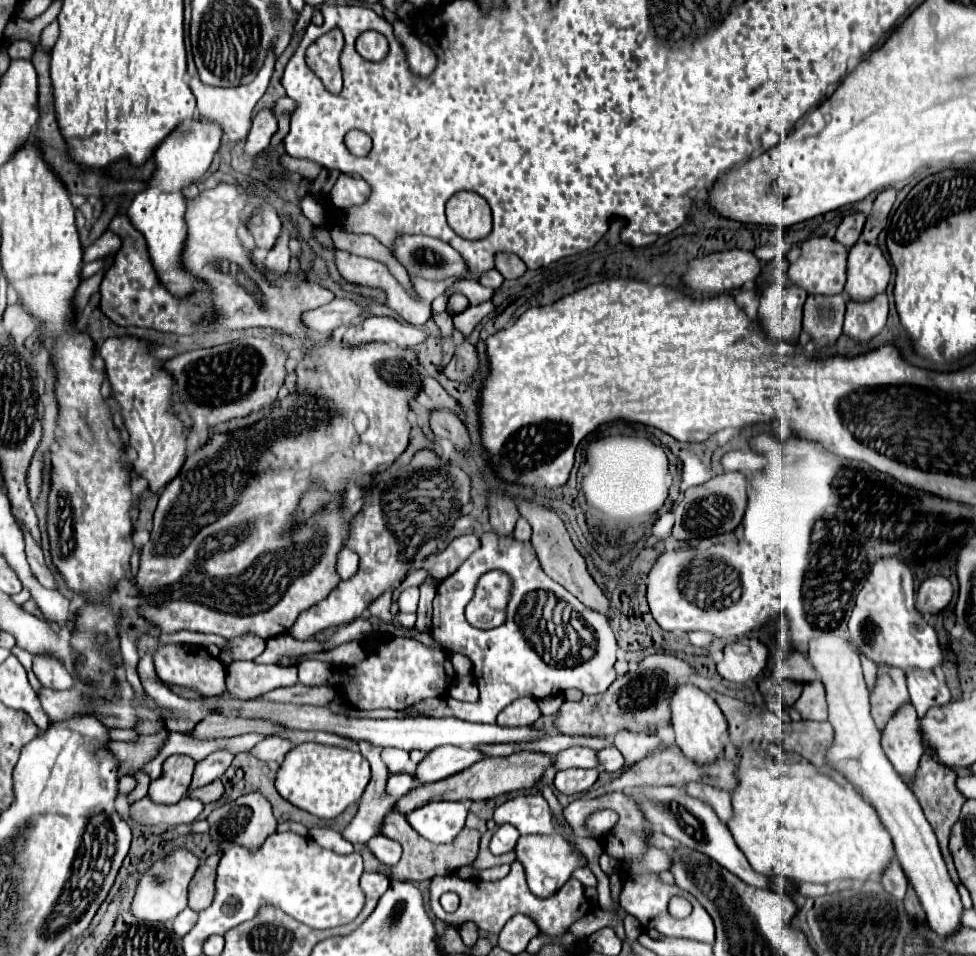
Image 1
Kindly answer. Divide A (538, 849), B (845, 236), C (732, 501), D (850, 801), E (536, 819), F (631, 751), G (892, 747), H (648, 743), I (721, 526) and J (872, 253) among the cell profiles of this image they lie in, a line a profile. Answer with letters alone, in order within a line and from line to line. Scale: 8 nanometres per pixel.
A
B
C I
D
E
F H
G
J

